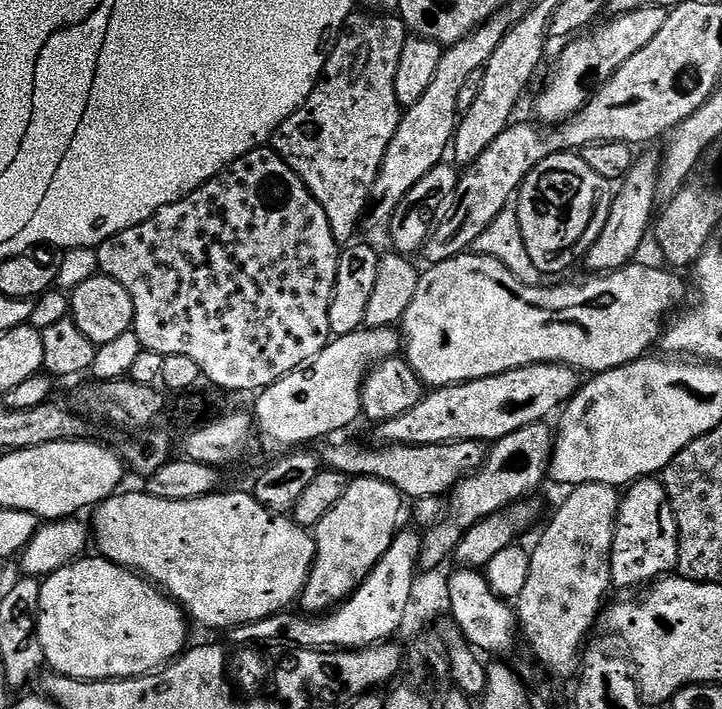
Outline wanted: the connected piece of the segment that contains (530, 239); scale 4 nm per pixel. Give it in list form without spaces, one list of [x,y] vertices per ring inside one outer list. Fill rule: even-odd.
[[[559,152],[530,170],[520,185],[514,210],[522,226],[522,242],[526,242],[526,251],[540,273],[566,271],[579,256],[581,259],[585,255],[588,231],[592,228],[593,237],[602,234],[614,195],[613,189],[608,188],[609,181],[598,178],[586,166],[583,155],[576,152]]]

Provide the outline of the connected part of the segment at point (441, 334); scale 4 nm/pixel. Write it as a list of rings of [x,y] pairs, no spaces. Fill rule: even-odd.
[[[469,250],[459,256],[450,258],[446,262],[428,264],[421,271],[418,290],[414,290],[414,298],[411,300],[410,306],[406,306],[406,314],[402,321],[402,356],[403,359],[408,361],[408,365],[419,374],[422,383],[432,388],[445,388],[451,384],[465,384],[471,380],[502,374],[506,370],[518,370],[522,366],[530,366],[531,364],[565,364],[568,368],[577,369],[584,374],[609,372],[647,357],[651,353],[648,351],[654,348],[654,345],[659,341],[660,334],[666,327],[666,321],[685,303],[685,301],[683,302],[684,284],[675,275],[679,276],[675,271],[667,270],[665,267],[650,269],[647,266],[630,263],[624,268],[616,269],[614,272],[589,275],[587,277],[589,280],[585,284],[556,284],[553,288],[544,288],[545,286],[523,284],[518,278],[514,278],[514,274],[510,274],[510,270],[506,270],[502,266],[502,262]]]

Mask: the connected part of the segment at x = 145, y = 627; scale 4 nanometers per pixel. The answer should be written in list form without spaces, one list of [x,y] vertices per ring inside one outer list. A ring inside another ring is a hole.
[[[88,554],[83,558],[73,560],[65,568],[60,568],[52,575],[43,577],[40,585],[40,618],[36,622],[36,635],[38,643],[44,651],[44,663],[53,673],[69,676],[75,680],[125,680],[135,676],[146,676],[163,668],[165,664],[172,663],[177,656],[185,651],[186,645],[189,643],[189,641],[187,642],[187,623],[189,624],[189,621],[186,619],[184,609],[151,580],[133,572],[131,568],[124,568],[120,564],[110,562],[99,554]]]

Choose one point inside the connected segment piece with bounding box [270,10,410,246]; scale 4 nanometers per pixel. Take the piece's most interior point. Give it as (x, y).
(336, 142)

